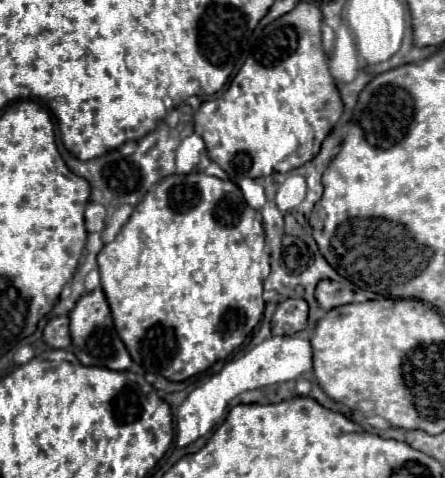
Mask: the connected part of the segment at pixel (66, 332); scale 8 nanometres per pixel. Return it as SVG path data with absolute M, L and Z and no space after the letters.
M56 316L52 318L46 328L42 340L52 348L70 348L70 318L68 316Z

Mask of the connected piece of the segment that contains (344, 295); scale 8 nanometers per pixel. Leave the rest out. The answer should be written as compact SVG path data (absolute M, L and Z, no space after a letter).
M322 280L322 282L316 286L316 300L318 300L318 304L320 304L324 310L338 308L338 306L344 306L344 304L354 302L354 290L346 288L346 286L340 284L340 282Z

